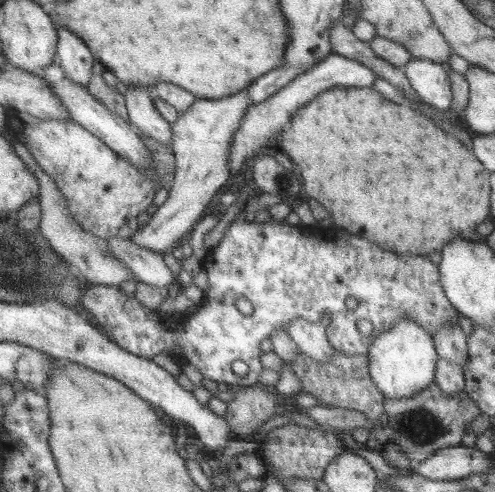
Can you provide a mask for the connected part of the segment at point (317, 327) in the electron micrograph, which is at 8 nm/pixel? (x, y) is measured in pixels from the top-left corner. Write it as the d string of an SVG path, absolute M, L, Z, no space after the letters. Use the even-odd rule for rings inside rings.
M298 318L288 324L288 335L304 352L316 361L326 361L333 354L333 348L326 337L326 326Z

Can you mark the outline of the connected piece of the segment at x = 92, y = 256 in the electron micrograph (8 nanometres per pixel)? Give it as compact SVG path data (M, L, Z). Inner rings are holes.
M16 140L15 144L18 154L26 160L26 164L30 164L30 168L38 174L42 182L42 206L43 206L43 221L41 224L42 237L48 240L52 246L60 252L65 260L68 260L74 266L74 274L81 278L87 286L89 285L104 285L104 286L119 286L123 281L134 279L136 285L137 278L126 268L107 246L107 239L98 238L92 233L85 231L78 222L76 214L70 208L70 201L64 194L64 191L59 187L58 181L50 176L42 165L36 159L36 155L30 152L30 147L26 146L24 141Z

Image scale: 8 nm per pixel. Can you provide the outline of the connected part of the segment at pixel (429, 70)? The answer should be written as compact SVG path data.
M413 58L403 66L411 87L424 103L448 111L452 106L452 89L449 74L440 63Z

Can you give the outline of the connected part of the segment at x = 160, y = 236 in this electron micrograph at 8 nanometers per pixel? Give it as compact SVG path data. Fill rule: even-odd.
M244 89L221 99L197 98L179 115L171 124L176 172L168 198L158 206L141 231L126 239L157 253L164 252L168 246L179 245L182 236L205 216L206 208L218 190L230 180L230 144L234 140L234 132L242 126L242 116L250 105L252 101L248 97L248 89Z

